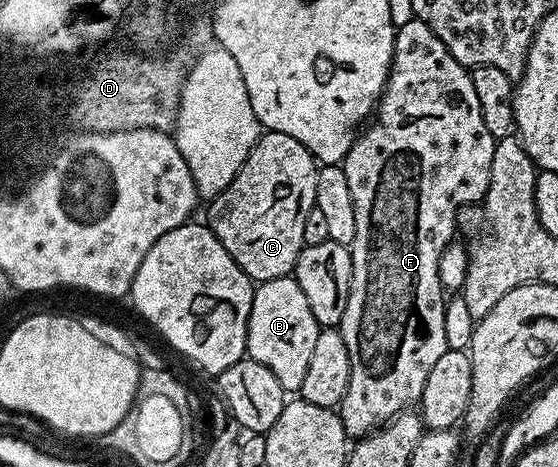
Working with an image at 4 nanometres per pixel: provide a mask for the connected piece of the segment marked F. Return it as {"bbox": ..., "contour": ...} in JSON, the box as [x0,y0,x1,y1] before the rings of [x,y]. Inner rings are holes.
{"bbox":[339,19,497,439],"contour":[[[416,19],[396,26],[393,62],[389,68],[389,78],[385,80],[385,89],[381,92],[381,99],[375,106],[375,116],[368,122],[368,125],[369,130],[366,133],[364,130],[358,136],[351,151],[347,151],[343,162],[347,175],[347,187],[351,190],[351,203],[355,203],[355,239],[351,246],[353,254],[351,287],[347,299],[347,311],[343,311],[343,319],[339,326],[343,343],[347,343],[347,359],[351,359],[351,379],[347,387],[347,395],[339,406],[345,436],[349,439],[368,437],[382,425],[398,417],[400,413],[412,410],[420,402],[423,387],[427,383],[427,375],[431,375],[431,367],[435,367],[435,362],[442,357],[446,349],[450,348],[449,333],[445,330],[445,296],[447,293],[439,279],[439,259],[443,255],[443,251],[448,249],[454,240],[459,210],[465,208],[466,205],[485,200],[485,192],[491,179],[491,159],[495,156],[497,146],[497,141],[491,135],[491,131],[487,131],[487,123],[483,123],[483,111],[479,111],[479,99],[475,95],[472,72],[457,62],[455,55],[451,55],[451,51],[447,51],[443,39],[439,39],[439,35],[435,35],[435,31],[431,31],[431,27],[427,27],[427,23]]]}

